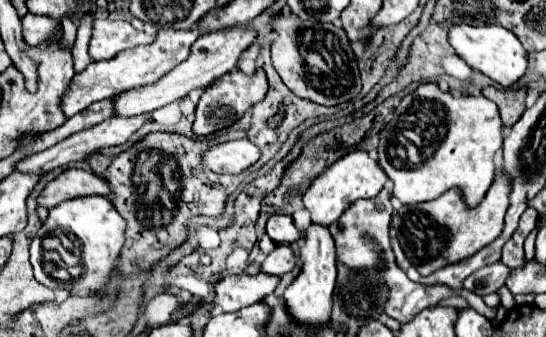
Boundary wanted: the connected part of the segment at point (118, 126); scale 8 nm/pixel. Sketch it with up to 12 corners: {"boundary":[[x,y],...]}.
{"boundary":[[151,115],[113,117],[23,159],[17,171],[47,173],[123,145]]}

